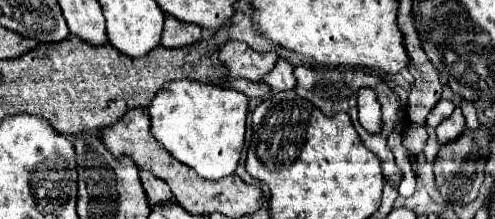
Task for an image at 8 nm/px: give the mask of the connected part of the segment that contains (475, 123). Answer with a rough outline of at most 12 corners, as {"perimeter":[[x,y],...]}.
{"perimeter":[[461,100],[461,112],[469,130],[479,128],[473,102]]}

